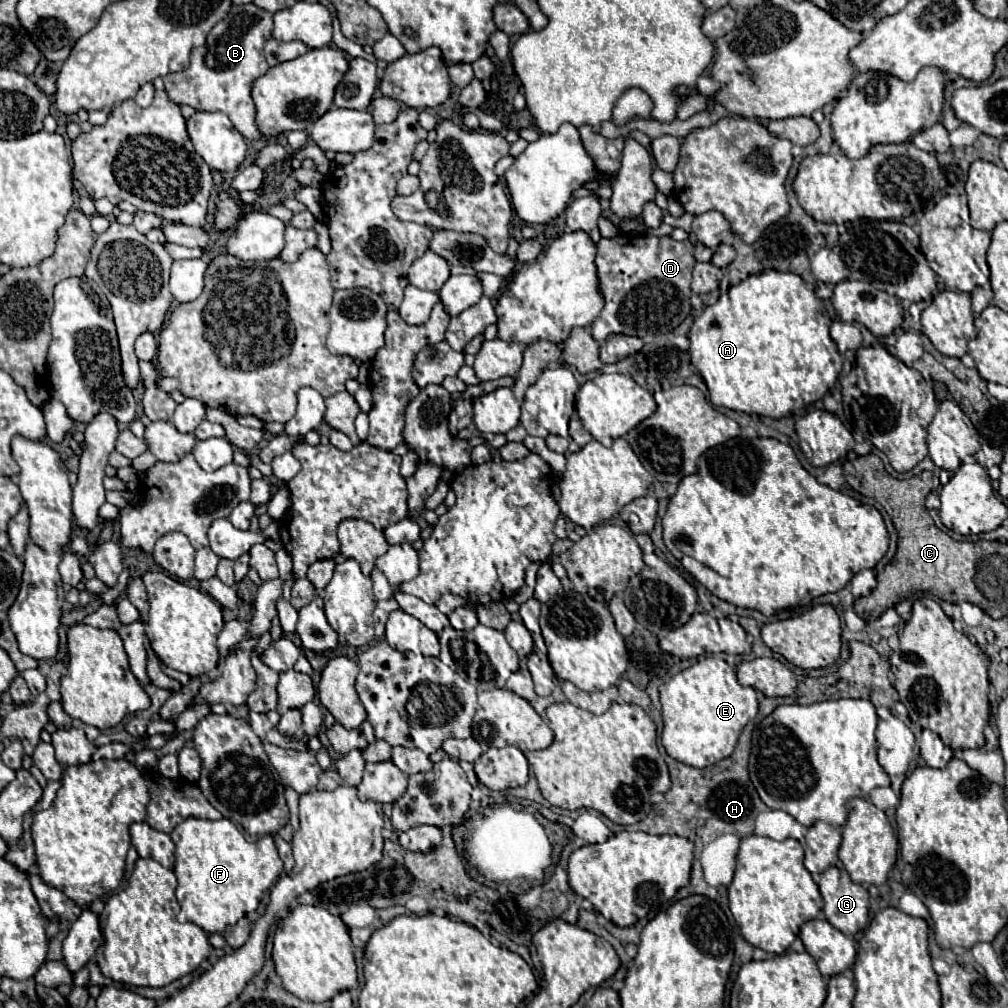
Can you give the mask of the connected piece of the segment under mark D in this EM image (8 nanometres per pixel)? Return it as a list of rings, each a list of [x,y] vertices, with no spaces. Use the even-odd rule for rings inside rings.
[[[624,234],[616,238],[600,238],[596,244],[596,274],[598,274],[598,290],[604,298],[604,306],[600,316],[592,322],[592,338],[602,344],[610,334],[626,334],[626,336],[640,336],[646,334],[668,334],[682,324],[682,320],[690,314],[690,282],[692,282],[692,268],[694,260],[694,246],[690,240],[676,242],[670,236],[642,236],[642,234]]]

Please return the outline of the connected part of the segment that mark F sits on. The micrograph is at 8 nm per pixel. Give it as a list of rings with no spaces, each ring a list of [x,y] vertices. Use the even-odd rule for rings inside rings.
[[[186,818],[170,832],[170,838],[176,846],[176,898],[182,906],[182,914],[188,922],[200,926],[208,934],[222,934],[226,926],[232,926],[246,914],[254,912],[262,894],[270,890],[282,872],[282,860],[272,836],[248,842],[246,836],[226,818]]]

